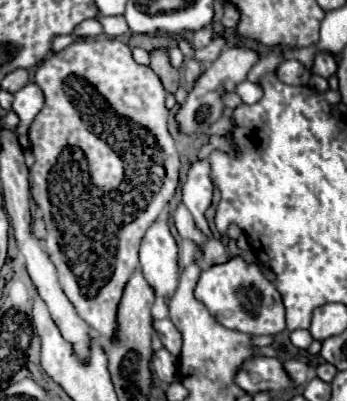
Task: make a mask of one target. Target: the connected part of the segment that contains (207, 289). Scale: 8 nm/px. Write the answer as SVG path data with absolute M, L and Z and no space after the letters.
M234 257L224 265L214 265L202 271L196 297L228 329L238 329L248 335L278 335L286 329L280 293L276 291L274 283L262 275L258 263L248 265L240 257Z

